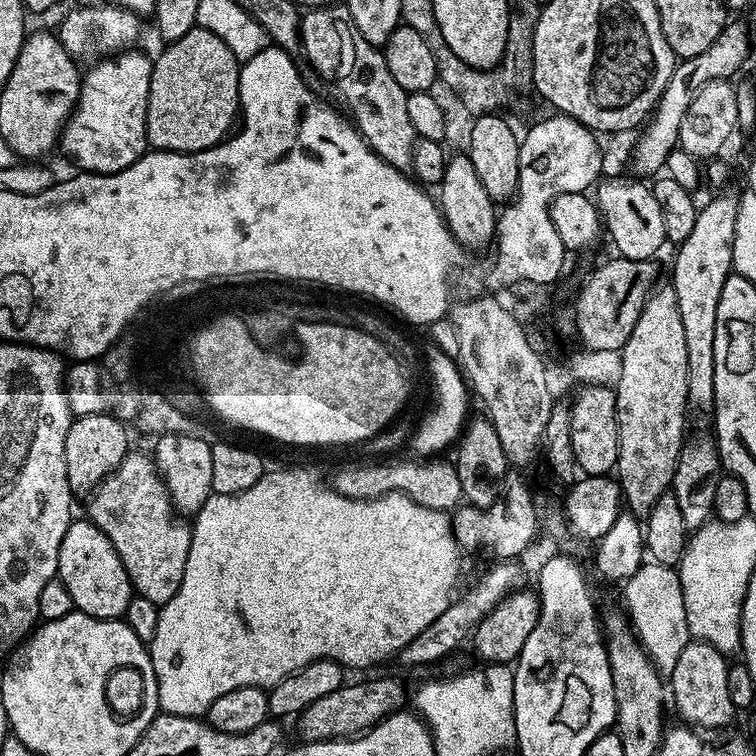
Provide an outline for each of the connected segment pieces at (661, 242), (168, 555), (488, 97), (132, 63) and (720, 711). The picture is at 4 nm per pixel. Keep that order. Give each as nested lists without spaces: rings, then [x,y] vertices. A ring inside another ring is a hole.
[[[601,179],[594,188],[594,203],[600,209],[603,227],[612,235],[612,244],[619,255],[631,260],[650,260],[666,244],[666,225],[662,222],[662,206],[654,198],[651,187],[627,184],[624,180]]]
[[[129,451],[124,461],[91,493],[88,502],[87,519],[118,550],[133,593],[150,598],[158,606],[170,602],[178,594],[178,586],[182,586],[182,574],[186,574],[192,530],[189,521],[173,508],[155,459],[149,453],[147,456],[144,452]]]
[[[518,10],[510,11],[510,26],[508,27],[508,41],[506,42],[506,50],[502,54],[500,63],[494,68],[475,68],[466,62],[462,62],[462,58],[458,58],[458,54],[454,54],[450,50],[450,46],[446,46],[446,38],[442,38],[442,30],[438,26],[438,22],[434,16],[408,16],[403,23],[409,24],[414,30],[418,30],[418,34],[422,34],[422,39],[430,45],[430,50],[434,50],[434,62],[436,63],[436,75],[439,83],[445,84],[450,91],[456,95],[456,100],[465,108],[466,111],[472,112],[473,117],[485,114],[496,114],[507,104],[515,102],[519,96],[524,96],[527,92],[533,91],[532,83],[534,82],[534,30],[538,26],[539,11],[518,12]]]
[[[136,51],[109,55],[83,73],[76,108],[58,141],[65,154],[76,160],[80,167],[77,169],[97,174],[121,172],[140,159],[149,147],[146,114],[154,60],[151,55],[143,56]]]
[[[692,640],[686,645],[670,674],[670,700],[676,703],[685,725],[696,730],[724,728],[731,722],[732,715],[737,715],[738,709],[730,702],[726,683],[728,666],[725,653],[714,650],[714,646],[701,640]]]

